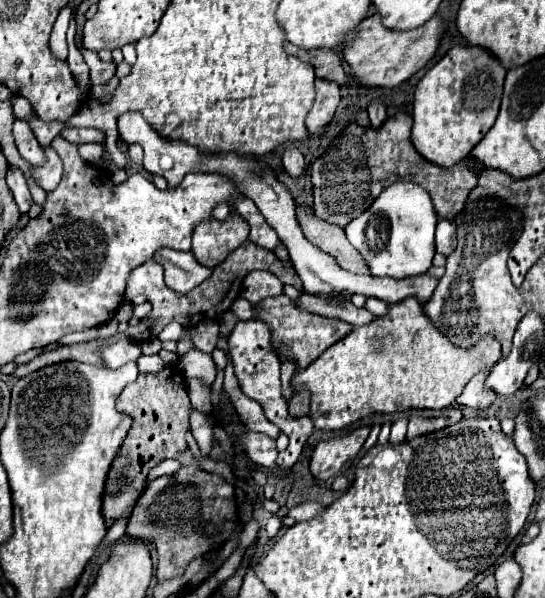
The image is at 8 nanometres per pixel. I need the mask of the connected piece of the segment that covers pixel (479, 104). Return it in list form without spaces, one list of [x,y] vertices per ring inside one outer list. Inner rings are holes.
[[[473,46],[451,48],[417,84],[413,102],[413,146],[437,166],[455,166],[475,148],[497,120],[507,70],[489,52]]]

